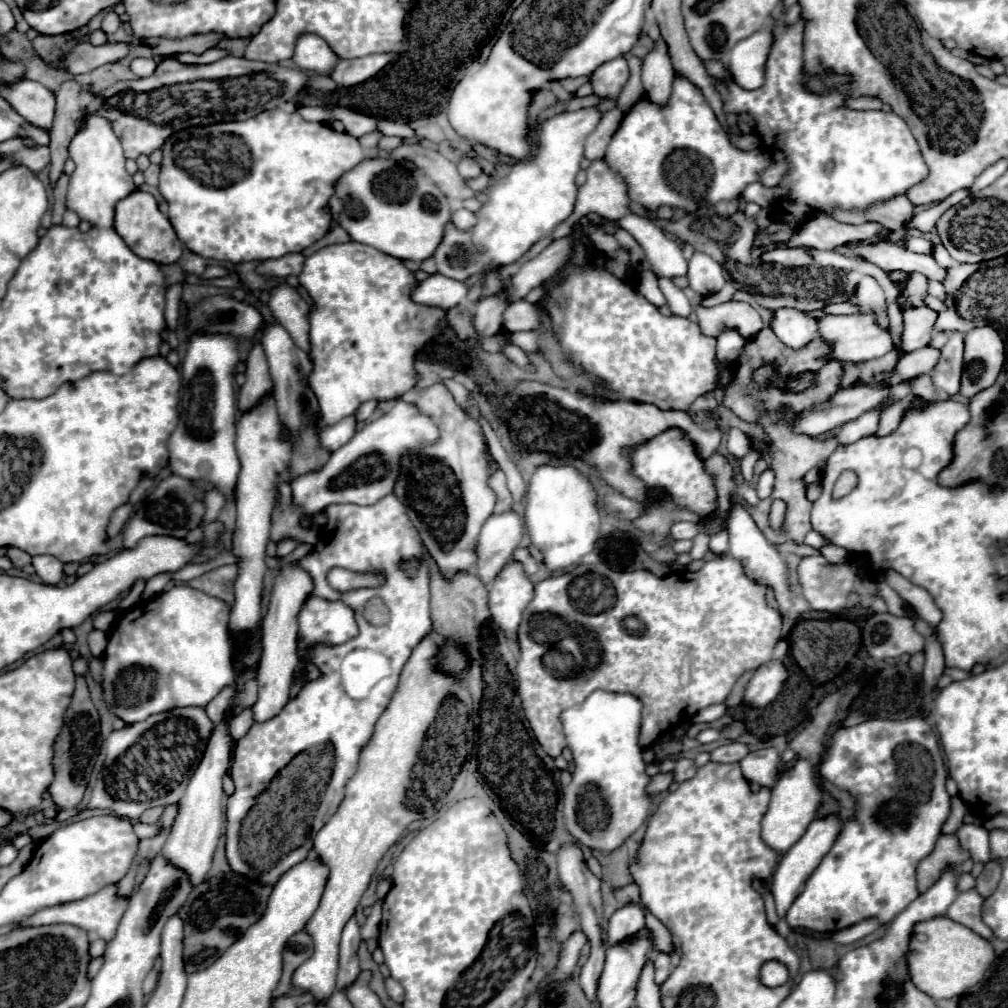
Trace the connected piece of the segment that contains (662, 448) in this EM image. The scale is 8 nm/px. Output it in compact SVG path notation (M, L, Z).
M666 430L660 436L644 442L634 450L634 474L646 482L646 486L664 486L678 504L708 516L716 506L716 492L712 478L704 472L702 460L694 454L694 446L684 440L680 430Z

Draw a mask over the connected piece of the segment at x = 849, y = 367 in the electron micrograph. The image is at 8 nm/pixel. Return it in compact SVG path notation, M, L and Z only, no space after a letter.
M853 362L843 364L843 369L844 378L842 380L842 384L840 384L839 390L843 390L844 388L848 388L849 386L853 385L859 376L858 367Z

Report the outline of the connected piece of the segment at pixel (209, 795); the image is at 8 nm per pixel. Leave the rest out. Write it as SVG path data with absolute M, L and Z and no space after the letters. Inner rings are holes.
M230 704L230 708L226 710L226 720L218 726L214 726L204 756L194 772L194 776L188 782L186 794L182 796L182 800L178 802L178 818L172 826L170 838L166 840L164 848L160 850L162 856L166 856L170 862L174 862L174 866L186 870L186 874L190 874L190 880L196 884L200 884L204 880L204 876L210 870L212 864L212 856L220 838L220 830L222 830L222 798L224 798L224 790L222 790L222 780L230 768L230 758L232 758L232 746L234 740L230 738L230 720L234 718L234 704Z

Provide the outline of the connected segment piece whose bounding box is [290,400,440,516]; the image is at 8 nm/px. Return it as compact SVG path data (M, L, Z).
M396 400L396 406L388 414L362 426L346 446L332 452L330 460L320 470L292 478L292 502L310 516L318 514L330 504L376 504L380 498L392 494L402 470L402 458L410 452L422 450L424 446L436 444L438 438L438 426L430 416L412 404Z

